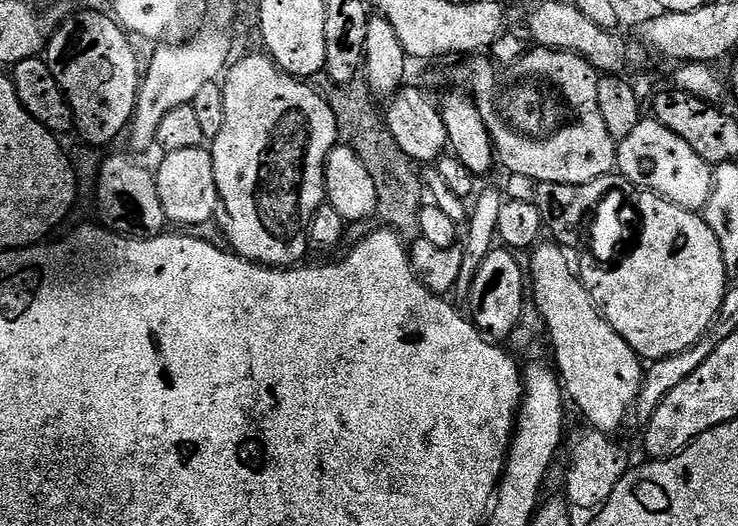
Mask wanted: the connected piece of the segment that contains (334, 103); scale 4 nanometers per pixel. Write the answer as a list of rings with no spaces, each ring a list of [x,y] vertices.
[[[327,78],[321,79],[320,82],[319,91],[330,110],[334,110],[337,137],[347,147],[356,151],[366,170],[370,170],[370,178],[374,178],[374,186],[378,190],[379,219],[384,219],[388,223],[385,225],[405,241],[417,239],[420,231],[420,210],[425,203],[426,192],[422,187],[421,177],[420,180],[416,177],[417,169],[413,161],[409,160],[406,154],[402,154],[402,146],[394,142],[381,109],[380,112],[376,109],[378,104],[368,90],[368,81],[357,78],[343,86],[333,84]]]

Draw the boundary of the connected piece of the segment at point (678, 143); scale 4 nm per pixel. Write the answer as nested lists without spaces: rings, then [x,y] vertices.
[[[655,118],[641,119],[640,124],[634,126],[634,131],[626,134],[626,138],[617,143],[616,168],[619,175],[624,176],[637,190],[655,192],[663,200],[674,202],[691,212],[700,212],[704,209],[712,193],[713,165],[706,163],[698,154],[694,154],[694,150],[690,150],[690,142],[678,138],[674,130],[662,126]]]

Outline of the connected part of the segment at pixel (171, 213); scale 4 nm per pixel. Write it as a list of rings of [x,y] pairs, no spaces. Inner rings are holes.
[[[207,147],[194,150],[174,150],[163,157],[160,169],[155,169],[158,198],[162,202],[164,219],[169,225],[181,224],[181,229],[196,230],[199,224],[217,215],[220,207],[218,182],[214,178],[212,153]]]

